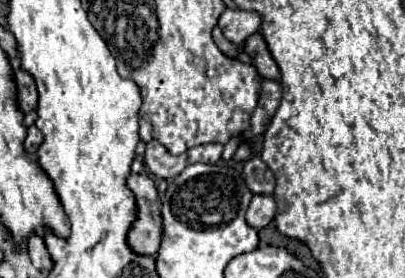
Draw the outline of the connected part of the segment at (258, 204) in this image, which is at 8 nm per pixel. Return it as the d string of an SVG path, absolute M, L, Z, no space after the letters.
M257 194L251 198L249 210L247 210L247 222L251 228L261 230L275 218L275 200L273 196Z

